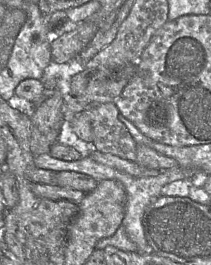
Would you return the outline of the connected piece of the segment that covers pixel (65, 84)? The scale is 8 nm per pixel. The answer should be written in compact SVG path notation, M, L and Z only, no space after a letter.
M77 57L72 58L65 63L56 63L51 61L44 69L40 79L46 93L60 91L62 95L70 91L70 82L74 75L82 72L86 68L86 62Z

